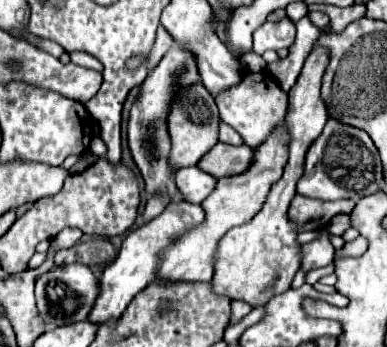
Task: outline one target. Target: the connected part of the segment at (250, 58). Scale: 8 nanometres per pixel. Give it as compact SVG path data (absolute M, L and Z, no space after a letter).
M254 51L246 53L244 59L240 59L240 63L242 63L242 67L244 67L246 71L260 71L260 69L266 69L266 61L264 61L260 55L256 55Z

